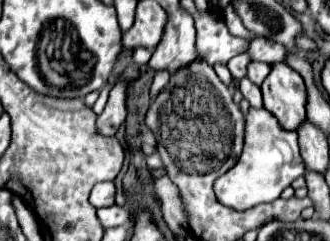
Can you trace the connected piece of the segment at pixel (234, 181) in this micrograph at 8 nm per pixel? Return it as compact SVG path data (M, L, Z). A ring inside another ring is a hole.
M249 107L249 113L245 115L243 153L237 159L237 165L215 181L215 195L223 205L245 211L255 205L271 203L271 201L279 199L283 189L289 187L293 183L293 179L301 177L303 173L305 173L305 163L299 153L297 133L285 131L277 123L277 117L273 113L269 113L267 109Z

